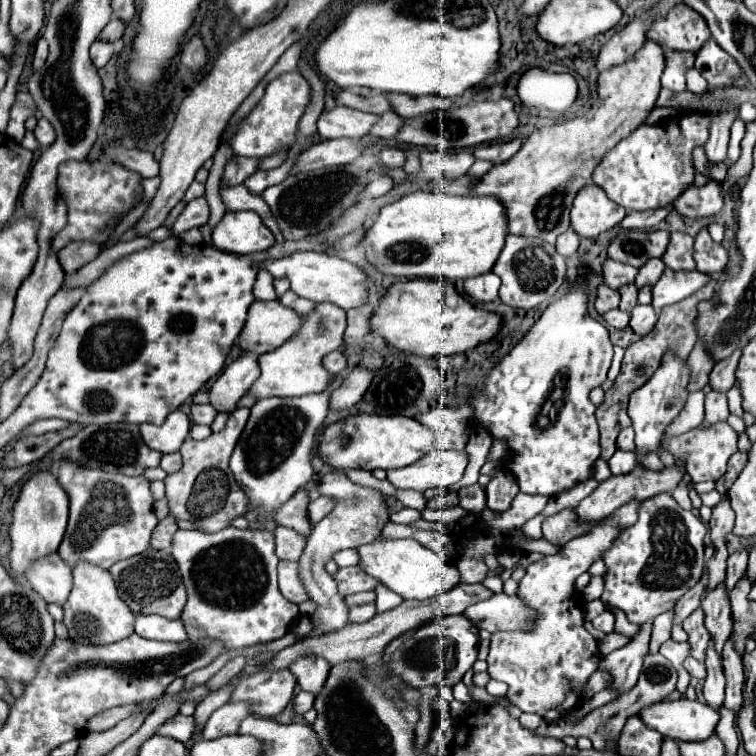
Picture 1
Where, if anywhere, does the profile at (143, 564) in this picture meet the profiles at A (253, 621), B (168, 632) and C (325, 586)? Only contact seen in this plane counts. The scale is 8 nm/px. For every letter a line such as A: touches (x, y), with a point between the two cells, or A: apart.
A: touches (182, 581)
B: touches (159, 615)
C: apart

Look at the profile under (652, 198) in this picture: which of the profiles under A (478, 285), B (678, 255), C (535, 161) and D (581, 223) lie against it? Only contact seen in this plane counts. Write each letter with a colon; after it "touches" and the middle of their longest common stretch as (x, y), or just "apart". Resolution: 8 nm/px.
A: apart
B: apart
C: touches (613, 148)
D: touches (609, 196)

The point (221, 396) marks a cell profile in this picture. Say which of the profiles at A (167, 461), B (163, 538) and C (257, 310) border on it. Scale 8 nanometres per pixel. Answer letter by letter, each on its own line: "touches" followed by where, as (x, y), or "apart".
A: apart
B: apart
C: touches (250, 352)

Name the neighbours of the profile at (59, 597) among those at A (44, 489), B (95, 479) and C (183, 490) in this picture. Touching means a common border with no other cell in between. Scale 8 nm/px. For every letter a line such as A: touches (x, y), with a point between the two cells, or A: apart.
A: touches (36, 560)
B: touches (64, 560)
C: apart

